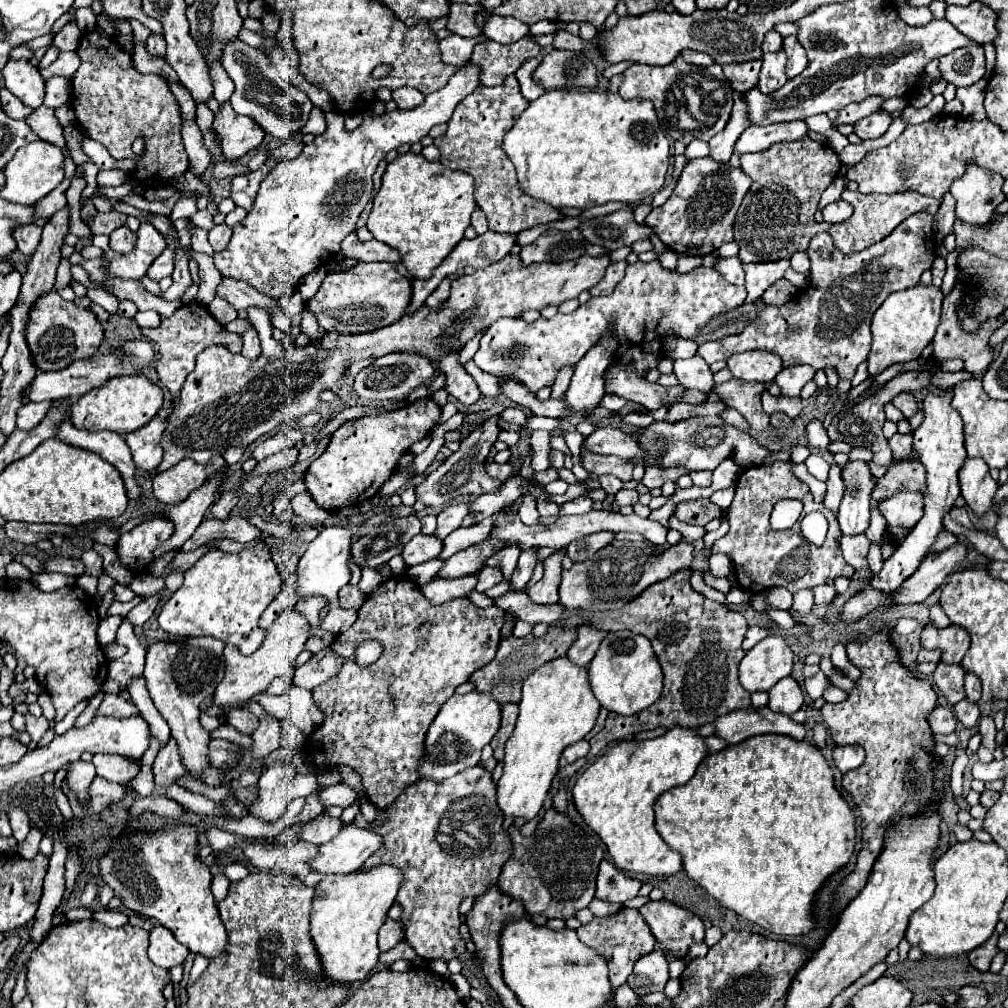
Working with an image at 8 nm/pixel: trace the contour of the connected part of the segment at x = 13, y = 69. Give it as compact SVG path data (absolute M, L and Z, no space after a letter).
M26 59L8 61L2 69L4 83L12 95L16 95L26 107L40 107L44 101L44 79L34 65Z

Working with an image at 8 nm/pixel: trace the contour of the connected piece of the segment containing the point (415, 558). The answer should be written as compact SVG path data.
M420 533L404 545L402 557L404 557L404 563L408 567L412 567L412 565L418 565L418 563L438 557L440 551L442 551L442 539L438 539L436 535Z

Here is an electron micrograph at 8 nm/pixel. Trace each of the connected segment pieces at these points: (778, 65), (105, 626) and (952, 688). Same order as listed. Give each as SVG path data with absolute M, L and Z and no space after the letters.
M766 53L762 57L762 71L760 71L760 81L758 87L762 93L774 93L778 91L786 81L786 53Z
M108 617L108 619L100 621L96 633L98 633L98 643L100 643L102 647L116 639L116 629L118 629L120 621L122 621L122 617Z
M938 663L934 671L934 683L938 685L938 689L948 699L950 705L962 701L962 665Z

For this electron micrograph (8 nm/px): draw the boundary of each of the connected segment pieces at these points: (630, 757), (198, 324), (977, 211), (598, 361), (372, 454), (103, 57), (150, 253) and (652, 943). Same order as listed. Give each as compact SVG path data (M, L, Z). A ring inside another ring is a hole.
M674 727L656 739L620 741L578 775L572 789L576 811L604 841L618 869L644 875L674 875L680 871L680 855L654 829L652 805L660 793L684 785L704 757L704 739L692 729Z
M200 303L184 305L180 311L176 311L170 319L162 319L158 329L142 329L142 335L150 339L156 345L156 351L160 353L160 361L156 363L156 371L162 379L162 383L170 389L172 395L178 397L184 379L190 371L194 371L194 361L200 351L204 351L208 345L224 345L230 347L232 353L242 349L242 339L236 333L228 333L214 317L208 313L208 309Z
M970 165L966 175L956 179L950 187L950 193L956 199L956 219L986 225L994 217L996 207L1006 199L1002 193L1002 183L1002 175Z
M604 335L596 347L590 349L574 369L568 391L564 393L566 407L570 411L592 411L604 397L604 371L612 361L618 341L614 335Z
M418 399L406 407L386 413L344 421L330 437L326 451L310 463L304 475L306 491L318 507L338 511L374 497L388 477L396 471L396 461L408 447L430 433L440 417L440 407L430 399Z
M100 27L82 35L78 57L82 65L72 77L72 109L76 111L76 123L90 139L102 143L116 161L132 159L136 163L132 175L142 185L152 189L172 185L178 175L188 171L188 155L180 137L180 107L168 81L162 75L138 73L132 53L124 51L118 41ZM138 135L146 137L142 155L132 151L132 141Z
M142 223L140 229L136 231L138 241L132 253L128 255L118 255L110 265L108 271L110 275L118 275L120 279L138 279L144 277L150 263L164 251L166 241L162 233L150 223Z
M622 907L610 919L592 919L588 925L582 925L576 933L578 933L578 939L582 943L586 943L596 953L600 953L602 957L606 957L608 969L610 969L610 983L614 985L614 989L620 987L622 983L626 983L628 975L634 969L634 963L642 955L654 951L654 947L656 947L656 939L650 933L650 927L642 919L640 911L638 909L628 909L628 907Z

